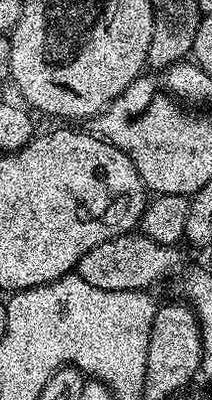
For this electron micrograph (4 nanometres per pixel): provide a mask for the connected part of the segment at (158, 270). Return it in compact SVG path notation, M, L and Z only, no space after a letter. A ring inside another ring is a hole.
M129 232L119 234L86 252L77 264L75 273L86 284L102 288L106 292L126 292L127 290L148 290L155 282L168 278L180 266L181 251L175 246L163 246L150 240L145 234Z

